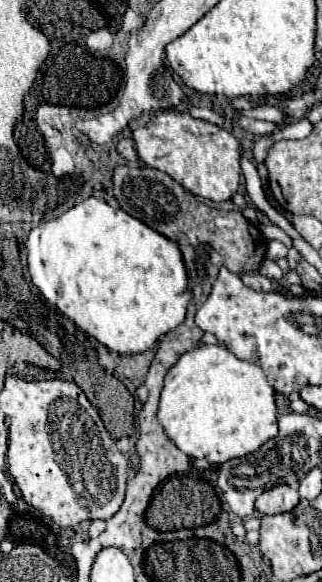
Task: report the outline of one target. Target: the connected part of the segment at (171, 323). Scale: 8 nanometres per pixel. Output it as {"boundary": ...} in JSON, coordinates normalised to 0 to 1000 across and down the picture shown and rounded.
{"boundary":[[[273,338],[186,373],[124,383],[90,400],[81,431],[93,479],[143,517],[174,524],[255,569],[286,576],[342,603],[373,610],[441,607],[503,576],[547,565],[578,545],[596,500],[547,418],[509,411],[491,397],[472,397],[391,363],[342,356],[323,342]]]}

